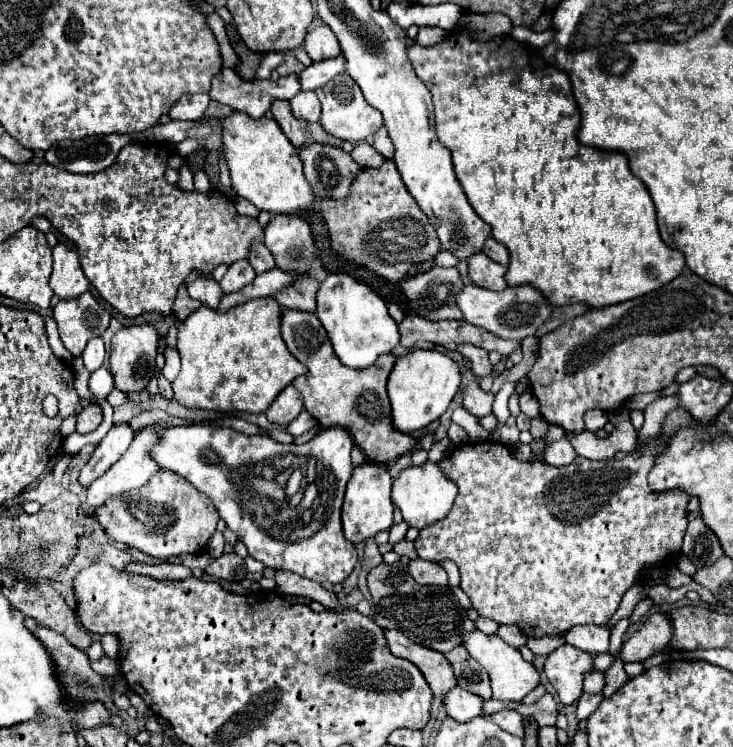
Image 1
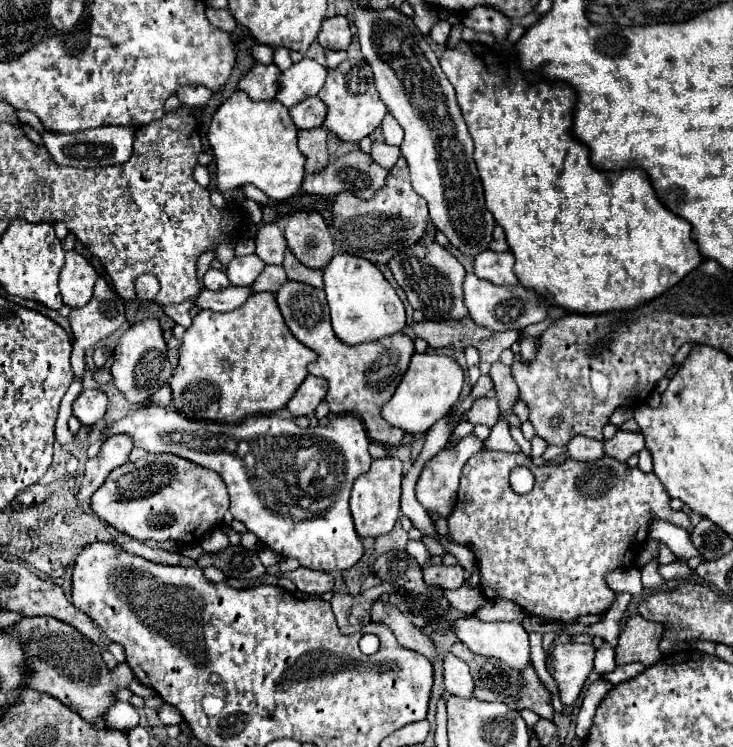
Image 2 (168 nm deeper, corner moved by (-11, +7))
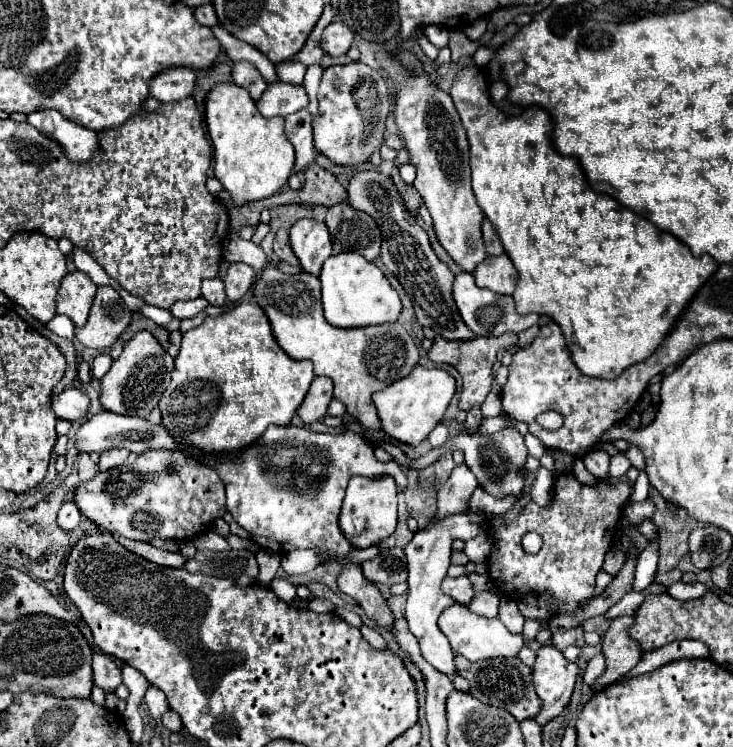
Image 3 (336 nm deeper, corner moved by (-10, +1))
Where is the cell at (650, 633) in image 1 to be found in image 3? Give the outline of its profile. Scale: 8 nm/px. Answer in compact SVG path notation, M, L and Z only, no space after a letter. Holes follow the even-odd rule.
M621 615L621 617L615 617L613 623L609 625L609 629L603 637L603 643L601 643L601 647L603 647L601 651L605 657L605 671L603 671L603 675L599 675L595 679L595 683L591 685L591 691L605 689L607 685L619 681L641 659L639 645L635 645L627 633L627 629L631 627L631 621L633 621L633 617Z

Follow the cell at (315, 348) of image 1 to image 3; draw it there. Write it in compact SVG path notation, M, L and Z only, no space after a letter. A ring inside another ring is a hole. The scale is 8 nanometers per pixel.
M269 265L253 283L255 303L269 317L275 341L295 361L309 359L315 367L315 375L327 375L335 383L335 397L347 405L347 413L353 415L363 427L379 429L377 409L371 395L393 381L407 377L417 365L419 347L411 333L401 323L369 325L359 329L339 329L325 321L321 309L321 281L309 273L289 275L275 265Z

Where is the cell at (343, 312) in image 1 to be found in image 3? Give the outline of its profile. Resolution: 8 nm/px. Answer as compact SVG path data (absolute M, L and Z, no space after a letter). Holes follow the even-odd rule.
M359 253L331 255L323 263L319 279L323 285L321 301L323 301L325 319L335 327L351 329L351 327L393 323L401 313L401 299L397 291L391 287L389 279L375 263L367 261Z

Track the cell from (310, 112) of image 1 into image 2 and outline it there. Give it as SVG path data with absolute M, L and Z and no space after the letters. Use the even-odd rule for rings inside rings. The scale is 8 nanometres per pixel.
M308 97L290 109L290 117L298 129L312 129L324 123L326 103L318 97Z

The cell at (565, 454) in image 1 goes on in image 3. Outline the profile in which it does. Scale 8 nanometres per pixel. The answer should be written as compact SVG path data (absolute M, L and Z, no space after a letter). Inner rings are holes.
M603 449L591 451L591 453L587 453L587 455L583 457L583 461L585 461L587 469L589 469L595 477L599 477L599 479L607 477L607 471L609 471L609 453L607 453L607 451L603 451Z

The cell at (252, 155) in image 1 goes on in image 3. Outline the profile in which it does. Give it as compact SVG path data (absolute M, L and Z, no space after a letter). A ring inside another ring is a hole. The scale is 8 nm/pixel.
M217 83L205 97L205 123L211 135L215 177L229 191L229 207L243 207L277 193L295 167L295 151L283 133L283 117L263 117L255 101L235 83Z

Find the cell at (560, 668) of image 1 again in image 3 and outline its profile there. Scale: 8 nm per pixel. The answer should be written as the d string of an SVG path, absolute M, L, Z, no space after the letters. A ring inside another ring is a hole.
M553 645L539 647L535 655L537 659L531 669L533 685L542 701L542 708L535 719L539 725L545 725L567 707L577 679L577 665L569 663Z

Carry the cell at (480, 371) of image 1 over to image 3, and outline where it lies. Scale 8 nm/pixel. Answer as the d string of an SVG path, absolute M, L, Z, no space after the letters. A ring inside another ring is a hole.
M503 429L493 435L459 435L455 441L445 443L449 449L461 449L467 459L467 467L475 473L479 485L493 497L507 497L515 495L519 497L523 491L523 477L519 473L525 469L525 459L527 459L527 447L523 441L523 435L517 433L515 429Z

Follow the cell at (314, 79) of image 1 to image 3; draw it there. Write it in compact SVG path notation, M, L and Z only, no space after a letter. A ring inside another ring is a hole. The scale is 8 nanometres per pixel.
M277 81L269 85L263 93L263 97L257 101L257 109L263 117L287 117L295 111L301 111L309 105L309 97L301 85L289 85L283 81Z

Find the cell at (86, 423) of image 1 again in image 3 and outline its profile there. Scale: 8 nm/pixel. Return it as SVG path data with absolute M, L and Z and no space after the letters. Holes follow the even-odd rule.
M65 387L59 395L51 397L51 409L57 419L65 421L81 419L87 415L87 407L89 407L89 397L75 387Z

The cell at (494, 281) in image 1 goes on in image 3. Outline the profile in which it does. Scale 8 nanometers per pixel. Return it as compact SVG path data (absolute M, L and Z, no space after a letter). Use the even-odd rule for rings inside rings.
M505 253L497 257L487 257L483 263L477 265L473 275L479 287L491 289L499 295L511 295L517 285L517 269Z

